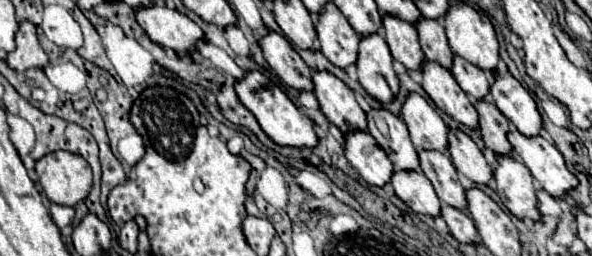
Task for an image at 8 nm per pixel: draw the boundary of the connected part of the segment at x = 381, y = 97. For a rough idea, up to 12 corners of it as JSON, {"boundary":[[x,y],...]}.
{"boundary":[[378,33],[360,39],[356,71],[366,93],[390,103],[400,89]]}

